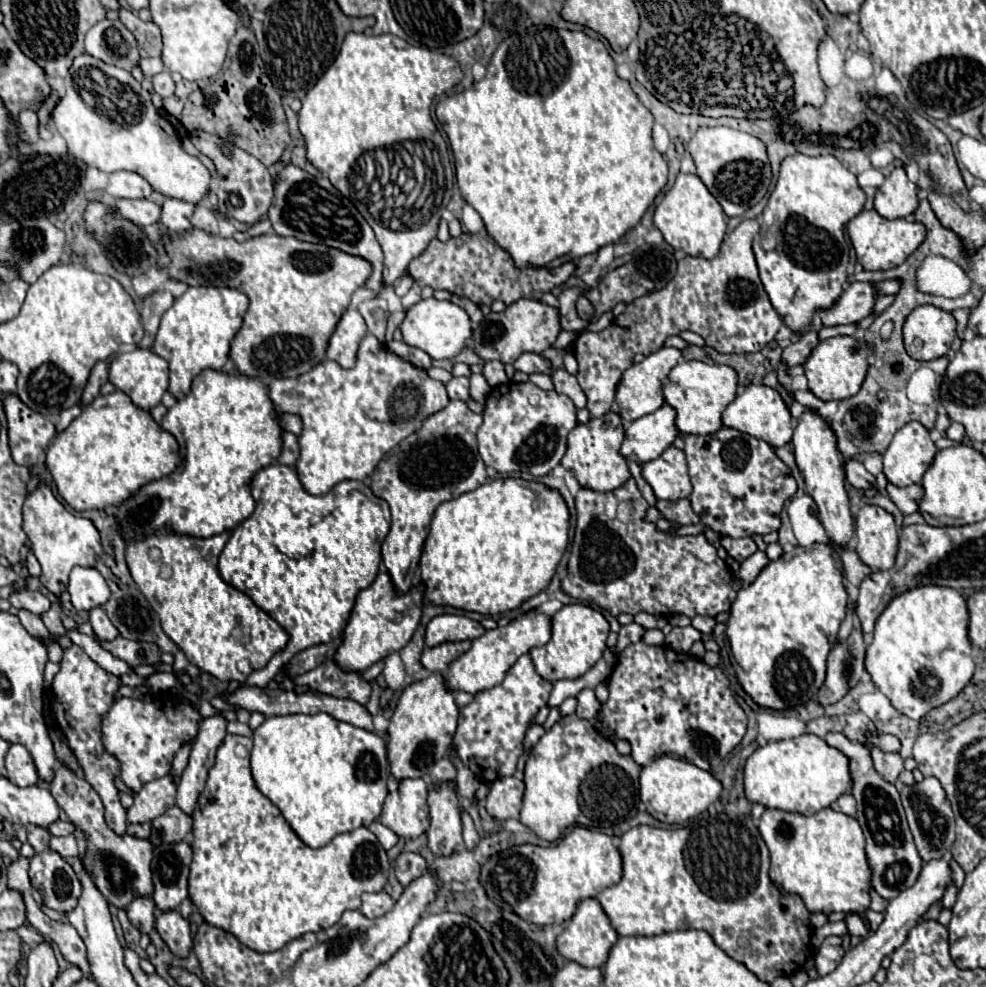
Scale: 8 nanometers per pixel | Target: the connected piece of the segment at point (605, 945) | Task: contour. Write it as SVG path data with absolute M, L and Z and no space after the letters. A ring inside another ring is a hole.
M584 899L584 901L578 903L576 913L566 923L564 931L556 937L556 949L560 951L560 955L564 955L564 959L576 961L582 967L602 967L608 959L610 947L616 941L618 941L618 935L612 929L612 925L610 925L606 913L602 911L600 903L596 899Z

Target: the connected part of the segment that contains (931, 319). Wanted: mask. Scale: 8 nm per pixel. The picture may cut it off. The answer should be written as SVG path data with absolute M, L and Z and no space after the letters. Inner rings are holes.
M934 305L916 307L904 321L904 349L916 361L932 361L946 355L956 337L952 313Z

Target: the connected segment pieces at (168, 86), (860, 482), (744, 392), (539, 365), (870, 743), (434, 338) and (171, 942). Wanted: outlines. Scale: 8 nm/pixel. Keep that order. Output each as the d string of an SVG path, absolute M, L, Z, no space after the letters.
M162 71L158 75L152 77L152 83L154 83L154 91L162 97L162 99L168 99L174 95L174 81L170 77L168 71Z
M848 459L844 463L844 469L846 469L846 479L858 487L858 489L870 489L872 483L874 483L874 477L864 469L864 465L856 459Z
M746 385L746 387L742 387L738 391L736 399L724 409L722 423L726 427L748 433L748 435L752 435L756 439L762 439L772 447L782 447L786 443L790 443L792 433L794 433L794 423L792 423L790 411L784 405L780 393L776 389L772 389L772 387L766 387L766 385Z
M524 353L524 355L520 355L516 361L514 361L514 367L518 369L518 371L524 371L524 373L550 373L552 371L552 367L550 367L550 363L546 361L546 359L542 359L540 355L536 355L536 353Z
M870 733L868 739L864 741L864 745L868 749L872 747L878 747L882 751L888 751L888 753L898 753L900 751L900 739L896 735L890 735L890 733Z
M434 297L422 299L420 303L412 305L406 311L406 317L400 325L400 331L402 331L404 343L426 351L432 359L456 357L464 349L466 341L472 337L472 327L470 327L470 319L468 319L466 311L450 301L436 301Z
M178 911L160 913L156 919L156 931L178 959L186 959L190 955L192 949L190 923L182 919Z

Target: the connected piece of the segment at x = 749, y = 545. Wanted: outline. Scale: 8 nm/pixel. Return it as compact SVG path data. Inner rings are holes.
M722 537L722 547L728 551L728 555L732 559L736 559L738 563L744 561L746 557L750 557L758 547L750 537L742 537L742 539L734 539L734 537Z

